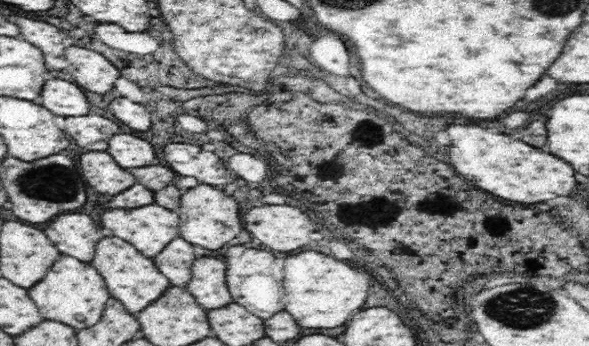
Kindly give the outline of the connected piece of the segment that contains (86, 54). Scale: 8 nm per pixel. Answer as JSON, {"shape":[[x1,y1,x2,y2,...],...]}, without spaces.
{"shape":[[71,46,65,50,65,58,71,62,67,72,71,72,79,88,85,88,95,94,107,94,115,88,119,70,99,52]]}

